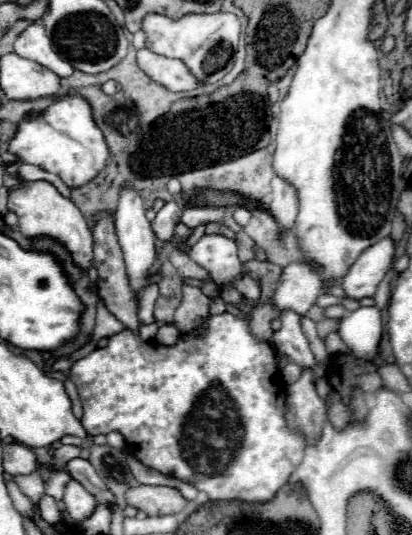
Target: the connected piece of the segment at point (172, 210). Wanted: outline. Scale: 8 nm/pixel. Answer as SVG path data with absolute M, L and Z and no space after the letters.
M175 200L167 202L155 216L155 220L151 222L151 228L155 232L155 236L163 242L171 242L175 238L173 230L175 226L181 222L181 214L183 214L183 206L179 206Z

